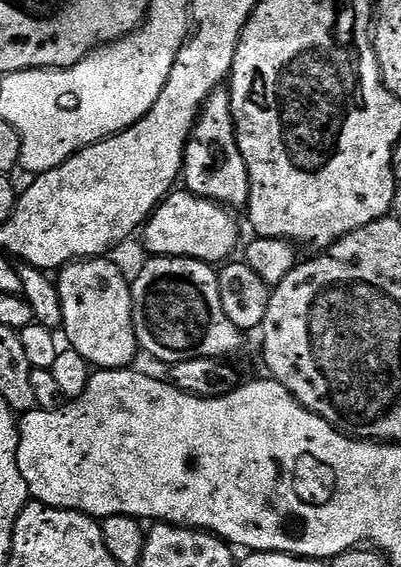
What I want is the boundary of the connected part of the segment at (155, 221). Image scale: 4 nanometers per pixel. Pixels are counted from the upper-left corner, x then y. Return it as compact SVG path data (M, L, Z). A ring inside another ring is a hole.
M174 190L151 212L140 237L151 257L183 256L218 266L233 257L230 255L238 244L238 224L229 215L233 216L215 200L205 200L185 190Z

